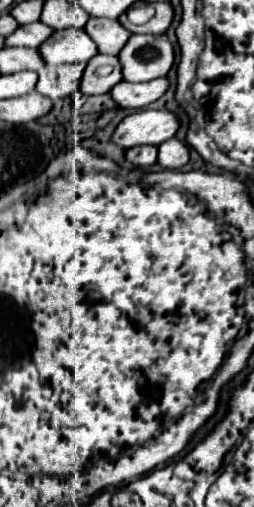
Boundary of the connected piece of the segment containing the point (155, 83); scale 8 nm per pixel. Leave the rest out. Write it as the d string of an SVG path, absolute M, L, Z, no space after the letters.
M161 77L161 79L153 79L147 83L129 83L129 81L121 81L111 89L111 97L115 99L115 103L119 107L125 109L143 109L149 103L157 101L169 87L169 79Z

